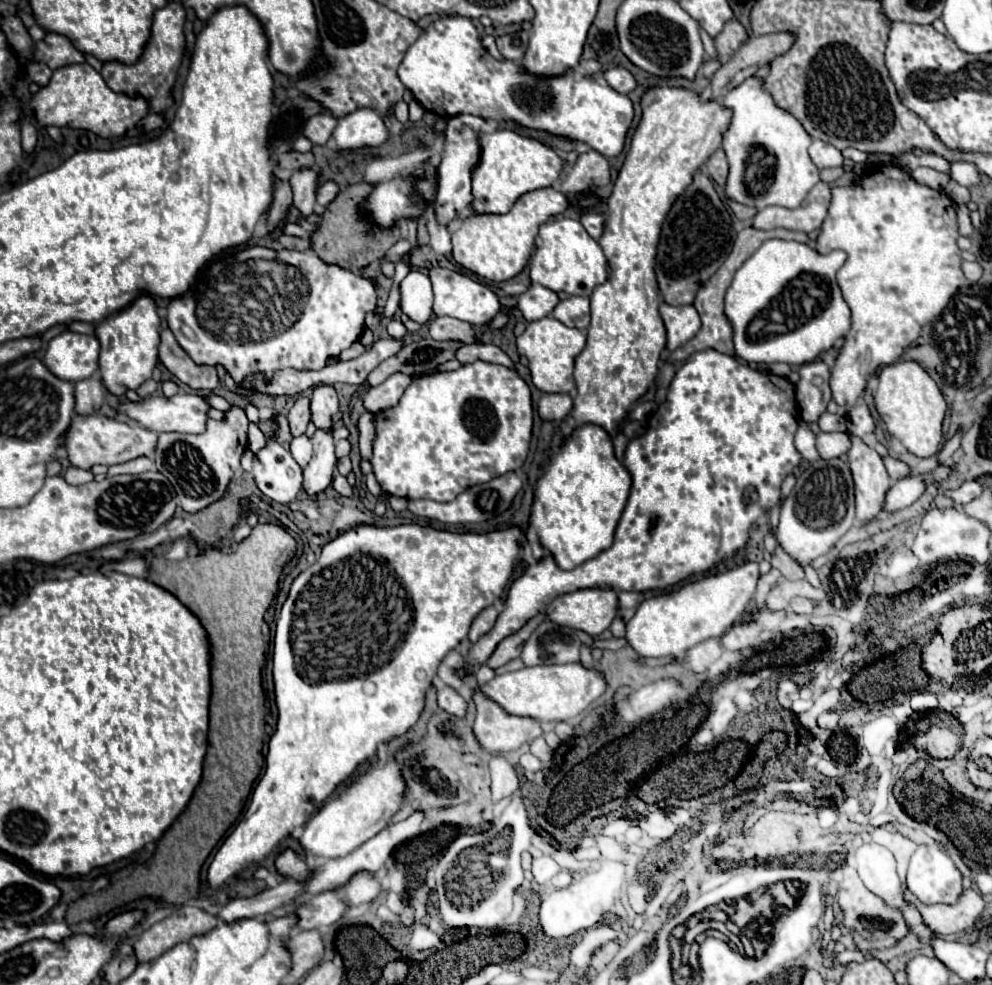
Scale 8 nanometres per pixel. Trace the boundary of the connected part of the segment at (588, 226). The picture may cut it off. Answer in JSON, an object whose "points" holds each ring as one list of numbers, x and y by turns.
{"points":[[587,212,580,217,580,223,582,223,584,229,588,231,588,235,598,241,600,235,602,235,602,231,604,231,605,216,603,214]]}

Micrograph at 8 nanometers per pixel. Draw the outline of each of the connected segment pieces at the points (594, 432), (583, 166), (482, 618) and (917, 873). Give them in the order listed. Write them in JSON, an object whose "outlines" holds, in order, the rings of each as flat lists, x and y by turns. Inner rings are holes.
{"outlines":[[[598,425,578,427,564,441,562,447,558,447,556,451,550,451,546,467,542,469,542,477,536,483,530,523,534,525,534,529,540,537,540,545,554,557,554,561,560,569,570,571,612,545,618,521,622,517,622,511,624,511,628,495,630,495,630,485,632,485,630,473,614,457,610,435]],[[588,149,576,159,574,167,564,175,560,191,562,193,580,193,590,187,602,187,608,183,610,183,608,161,598,151]],[[486,607,486,611,482,611,482,613,474,619,474,623,472,623,472,627,470,627,468,639,470,639,472,643,476,643,484,633,488,633,488,631,494,627,496,619,498,619,498,609,496,609,496,607]],[[918,845,916,853,910,859,910,867,906,873,906,887,908,891,920,899,922,905,936,905,936,903,956,903,964,891,962,887,964,875,956,867,954,859,944,853,938,845]]]}

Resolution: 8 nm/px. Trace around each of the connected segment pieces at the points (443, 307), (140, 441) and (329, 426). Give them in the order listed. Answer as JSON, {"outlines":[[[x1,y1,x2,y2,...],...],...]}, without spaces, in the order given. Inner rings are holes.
{"outlines":[[[434,267,434,269,430,269,430,281,434,287,434,315,436,317,448,315,448,317,456,317,460,321,472,323,472,325,486,325,494,319,494,315,502,307,494,291,490,291,484,283,472,281,470,277,466,277,462,273]],[[74,415,72,425,66,433,68,459,72,461,72,465,82,467,82,469,90,469,96,463,116,465,130,459,138,459,138,457,152,457,156,451,156,445,158,445,158,433,138,427,138,425,130,427,128,423,102,417,102,415,88,415,88,417]],[[322,385,322,387,316,387,314,393,312,393,312,421,318,429,322,431,332,431,334,429,334,413,340,409,338,405,338,397,336,397,336,391,328,385]]]}

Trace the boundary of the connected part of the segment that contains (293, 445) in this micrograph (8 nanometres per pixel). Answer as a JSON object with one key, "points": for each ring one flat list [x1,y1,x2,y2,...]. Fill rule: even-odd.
{"points":[[300,435,300,437,294,437,290,443,290,452,298,465,306,467,310,463,310,457,312,457,312,443,306,435]]}

